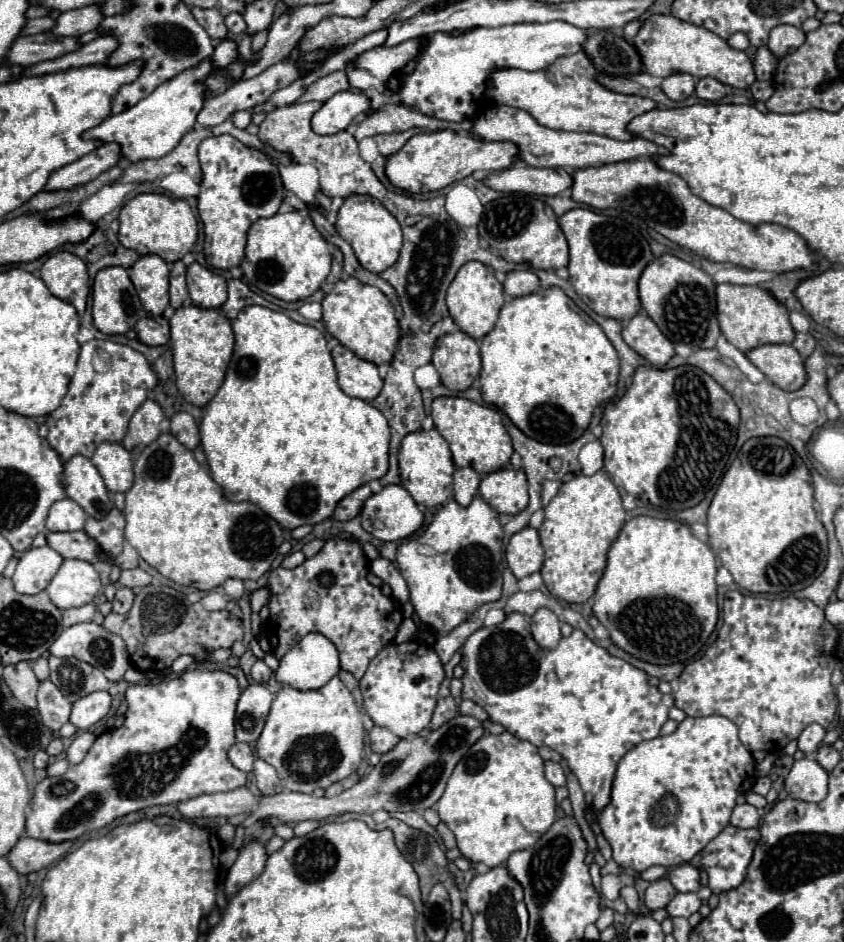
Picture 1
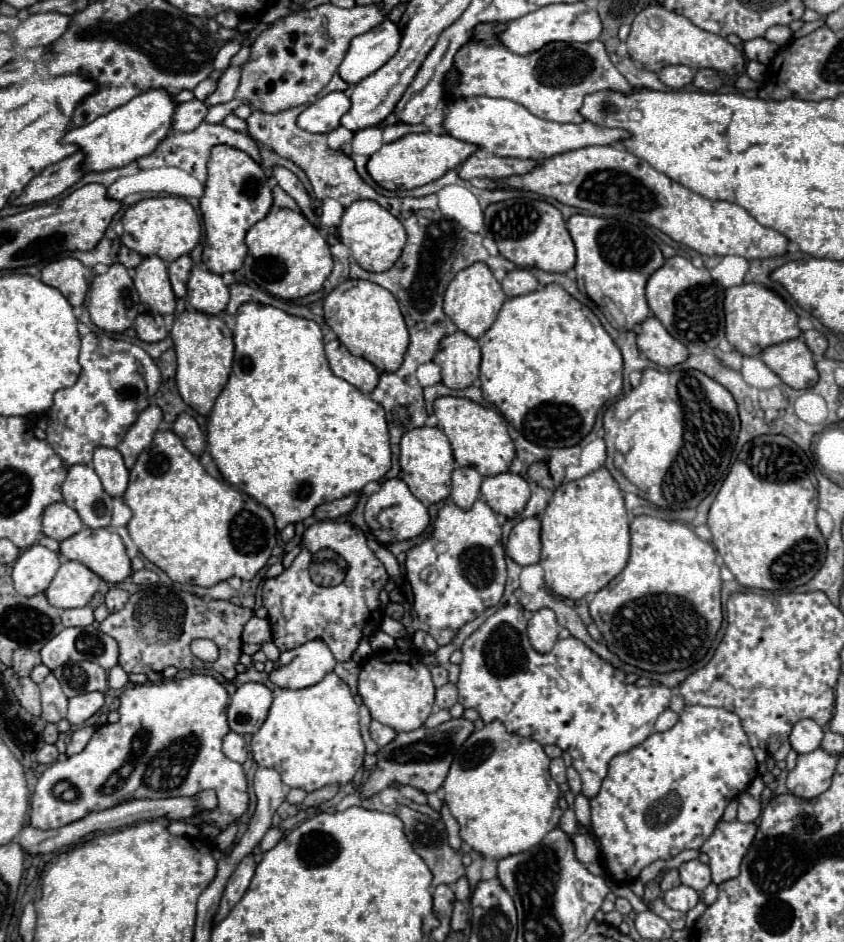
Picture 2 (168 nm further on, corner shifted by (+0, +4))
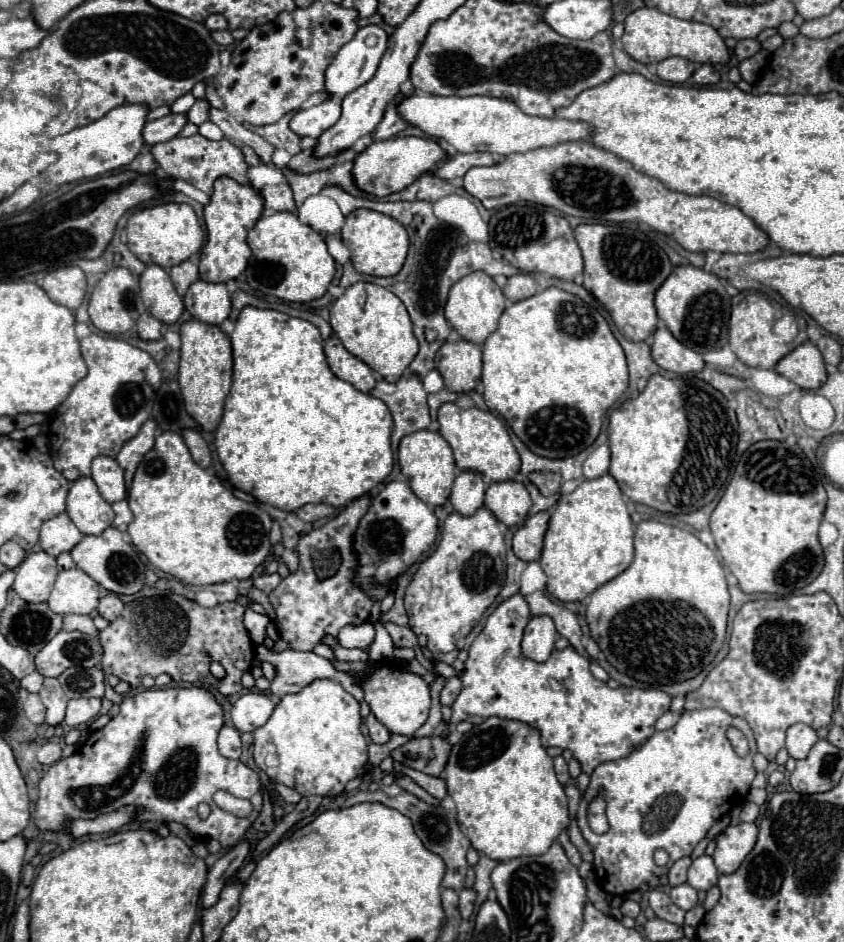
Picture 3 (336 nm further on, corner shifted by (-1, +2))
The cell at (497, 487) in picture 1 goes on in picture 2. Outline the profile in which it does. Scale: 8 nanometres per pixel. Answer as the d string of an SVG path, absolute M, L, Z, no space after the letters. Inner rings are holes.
M499 473L485 477L481 483L483 501L507 519L517 517L529 501L529 483L515 473Z

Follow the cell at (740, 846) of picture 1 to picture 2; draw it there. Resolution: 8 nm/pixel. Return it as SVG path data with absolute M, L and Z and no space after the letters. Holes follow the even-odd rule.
M721 821L713 835L701 847L701 853L709 855L709 867L713 883L719 885L739 875L741 859L745 857L757 825L755 823L741 823L741 821Z

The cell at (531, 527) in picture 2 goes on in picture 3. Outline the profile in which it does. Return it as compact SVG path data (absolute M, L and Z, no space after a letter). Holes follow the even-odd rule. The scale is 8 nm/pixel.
M542 511L526 519L526 523L516 531L512 549L522 561L538 561L542 555L542 543L548 529L550 513Z

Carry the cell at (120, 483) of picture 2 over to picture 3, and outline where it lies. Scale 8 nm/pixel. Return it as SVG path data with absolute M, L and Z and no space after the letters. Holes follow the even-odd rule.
M96 457L92 461L92 479L98 485L102 497L108 503L116 503L126 499L126 485L124 485L124 471L112 457Z

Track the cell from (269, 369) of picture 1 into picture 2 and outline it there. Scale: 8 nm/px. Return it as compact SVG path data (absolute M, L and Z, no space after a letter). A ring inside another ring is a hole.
M243 303L237 309L235 315L235 329L233 329L233 341L235 341L235 357L233 357L233 371L229 375L229 381L225 389L219 393L211 413L209 413L209 425L206 429L207 452L217 463L223 479L237 487L241 493L251 495L257 503L265 505L273 517L277 529L283 529L289 523L299 523L307 517L313 515L313 511L329 503L333 499L345 497L353 491L361 491L369 481L381 481L385 473L391 469L391 449L389 449L389 433L387 433L387 421L385 421L385 411L379 403L375 403L371 397L349 385L347 381L335 377L329 369L329 361L323 351L323 333L321 327L315 321L303 319L303 317L293 317L277 307L271 305L261 305L261 303Z

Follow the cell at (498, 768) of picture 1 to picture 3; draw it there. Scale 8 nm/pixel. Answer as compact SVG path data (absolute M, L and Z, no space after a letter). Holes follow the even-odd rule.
M490 717L484 723L472 727L456 745L452 745L448 765L444 769L444 779L448 793L456 803L457 820L462 831L478 853L494 861L508 861L524 855L542 855L570 825L564 787L554 775L552 757L542 747L538 729L522 721Z

